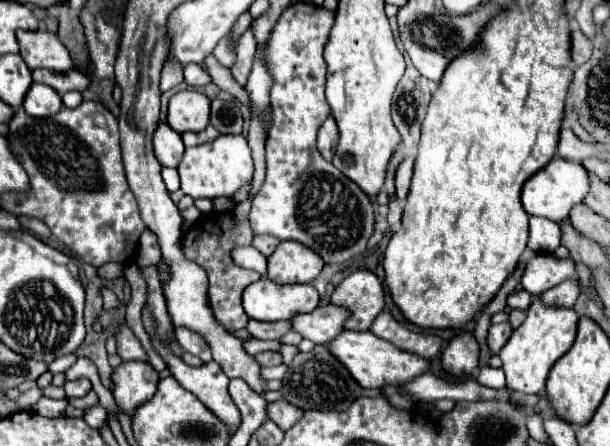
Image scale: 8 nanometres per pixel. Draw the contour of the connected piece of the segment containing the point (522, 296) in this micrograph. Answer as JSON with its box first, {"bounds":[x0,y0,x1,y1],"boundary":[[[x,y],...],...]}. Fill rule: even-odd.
{"bounds":[507,288,531,308],"boundary":[[[523,288],[513,290],[507,296],[507,306],[509,308],[529,308],[529,304],[531,304],[531,294],[527,294]]]}

